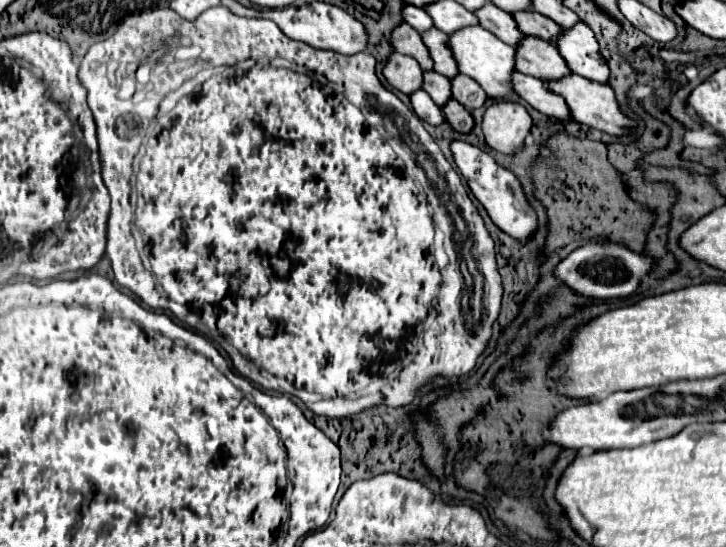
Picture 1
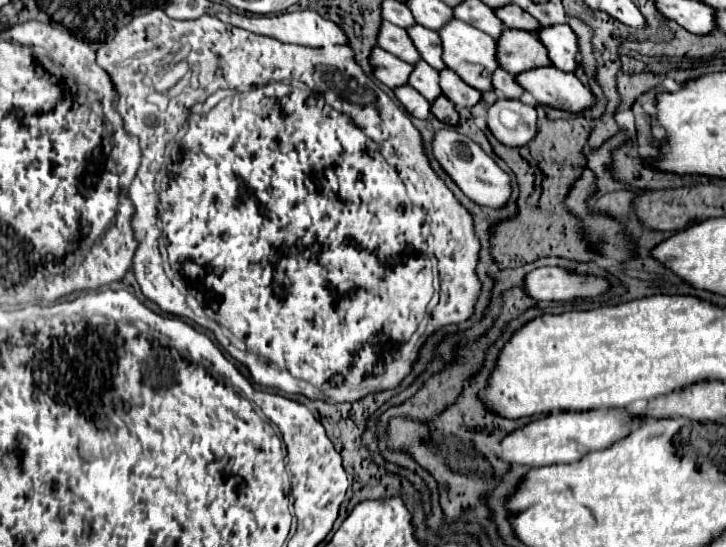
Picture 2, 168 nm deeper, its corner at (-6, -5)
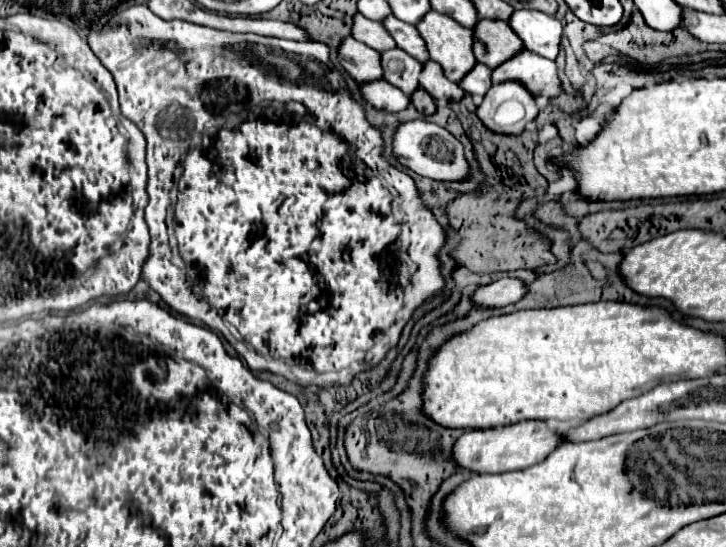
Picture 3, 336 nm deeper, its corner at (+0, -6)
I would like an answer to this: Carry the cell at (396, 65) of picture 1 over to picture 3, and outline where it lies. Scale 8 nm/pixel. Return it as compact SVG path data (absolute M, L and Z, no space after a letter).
M345 38L339 48L341 64L353 76L357 82L375 82L383 78L383 66L381 66L381 54L355 38Z

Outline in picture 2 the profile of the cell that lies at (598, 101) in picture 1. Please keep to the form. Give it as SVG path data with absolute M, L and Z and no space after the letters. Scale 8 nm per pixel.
M553 65L523 71L515 75L515 83L531 93L537 103L549 103L555 109L583 111L595 103L589 87L585 87L573 73L565 73Z

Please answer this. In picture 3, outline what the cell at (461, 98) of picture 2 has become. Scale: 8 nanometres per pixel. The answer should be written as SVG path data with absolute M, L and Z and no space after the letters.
M433 60L423 64L423 72L419 76L421 88L425 88L435 100L445 100L445 102L459 102L465 92L459 88L459 84L449 82L441 70L441 66Z

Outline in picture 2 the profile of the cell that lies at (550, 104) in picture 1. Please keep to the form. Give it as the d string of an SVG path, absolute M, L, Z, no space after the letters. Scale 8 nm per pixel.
M495 69L495 73L491 75L491 85L493 85L493 91L501 97L509 97L509 99L521 99L523 97L523 89L519 89L515 85L515 79L513 75L509 75L507 71L503 69Z

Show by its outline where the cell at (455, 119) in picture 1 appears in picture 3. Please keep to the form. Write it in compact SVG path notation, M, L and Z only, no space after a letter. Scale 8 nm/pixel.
M421 88L415 90L415 94L411 96L411 104L425 116L431 116L437 112L437 106L435 106L431 94L425 94L425 90L421 90Z

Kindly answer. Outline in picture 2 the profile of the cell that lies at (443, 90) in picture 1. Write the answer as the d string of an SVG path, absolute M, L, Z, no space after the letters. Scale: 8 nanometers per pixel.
M423 59L413 65L413 71L411 71L407 83L411 87L415 87L429 103L441 95L439 93L439 73L435 69L431 69L431 65L425 63Z

